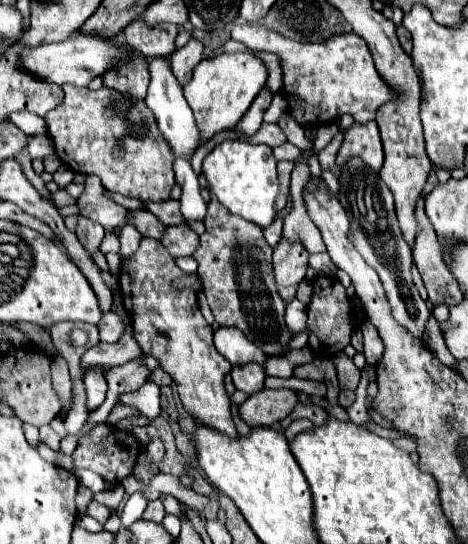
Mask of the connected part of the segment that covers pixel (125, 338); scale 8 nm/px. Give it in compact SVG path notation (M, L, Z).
M114 300L111 311L117 313L126 324L125 332L116 343L99 342L96 346L88 349L81 358L81 367L84 372L90 365L99 365L108 370L139 358L142 354L142 350L133 334L130 317L123 304Z

